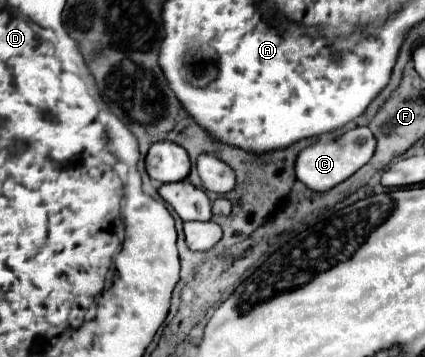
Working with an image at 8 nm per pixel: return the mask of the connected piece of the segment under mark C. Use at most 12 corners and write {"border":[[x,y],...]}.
{"border":[[356,127],[304,147],[296,179],[330,191],[374,155],[374,135]]}

